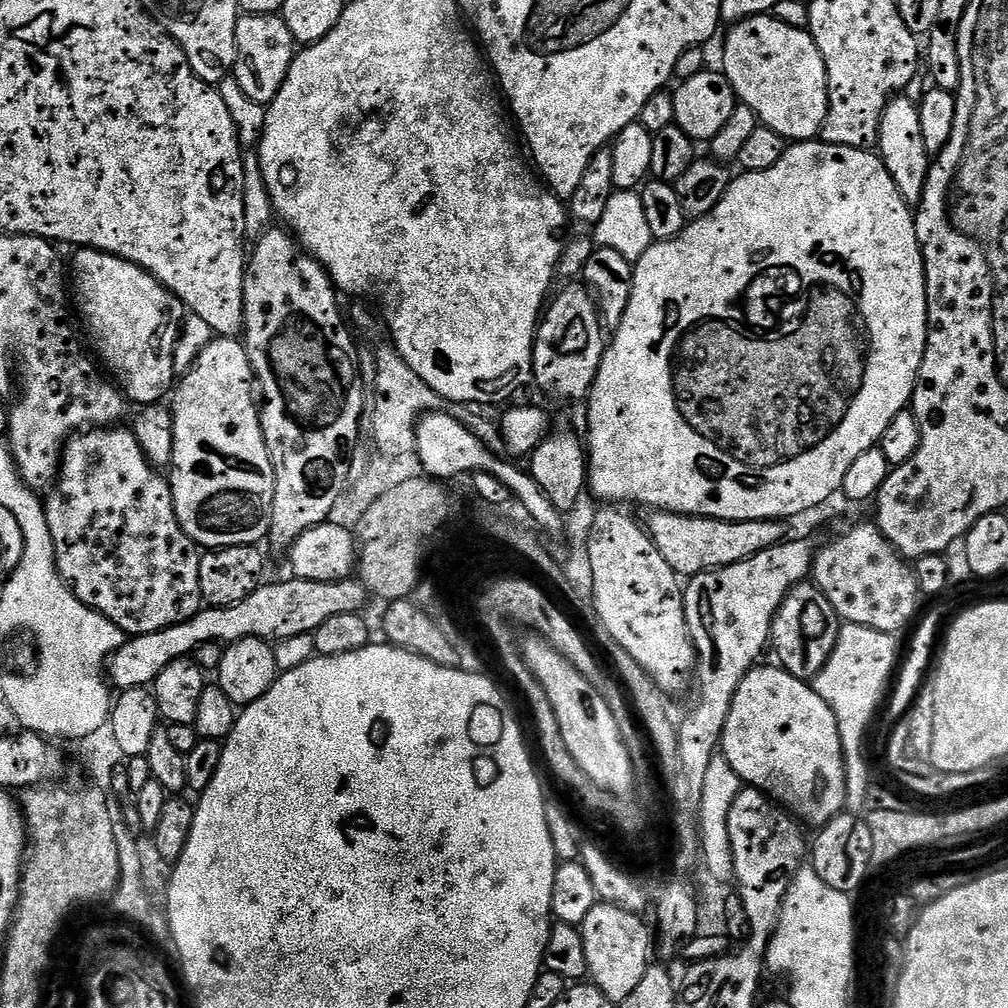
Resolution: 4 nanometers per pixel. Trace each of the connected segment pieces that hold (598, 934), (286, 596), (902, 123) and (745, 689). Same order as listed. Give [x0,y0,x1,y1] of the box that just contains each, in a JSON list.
[[579,902,654,1006],[106,578,366,690],[876,94,930,205],[720,666,847,826]]

